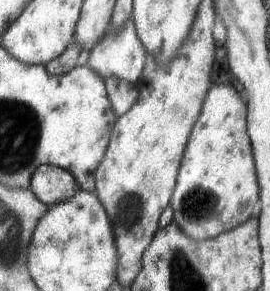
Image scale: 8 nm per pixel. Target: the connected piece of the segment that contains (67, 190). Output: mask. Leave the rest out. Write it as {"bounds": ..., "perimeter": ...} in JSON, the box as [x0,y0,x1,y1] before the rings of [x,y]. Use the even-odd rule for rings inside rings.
{"bounds":[30,164,78,208],"perimeter":[[[41,164],[34,169],[30,181],[36,198],[49,208],[72,198],[78,187],[76,179],[66,169],[51,164]]]}

